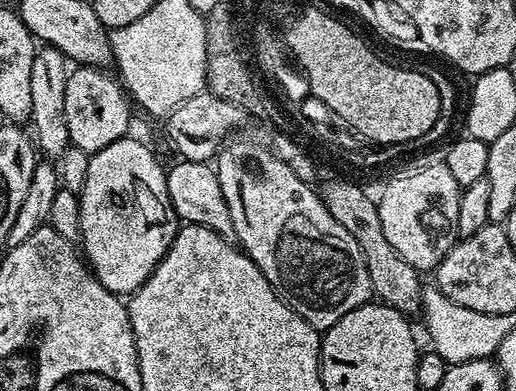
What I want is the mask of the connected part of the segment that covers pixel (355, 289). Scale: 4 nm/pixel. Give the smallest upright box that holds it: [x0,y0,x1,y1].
[214,139,374,330]

